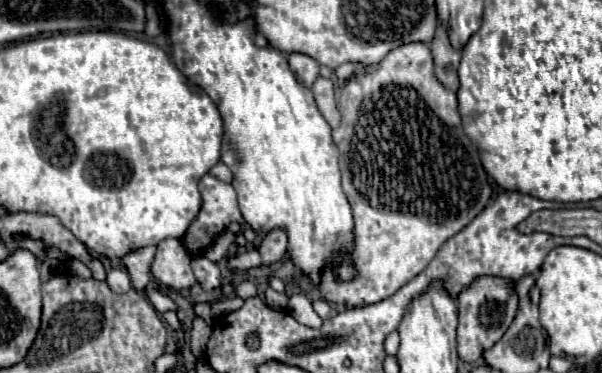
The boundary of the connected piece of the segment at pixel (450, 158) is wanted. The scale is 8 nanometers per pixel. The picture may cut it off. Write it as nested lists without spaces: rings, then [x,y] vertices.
[[[426,43],[400,45],[378,65],[374,73],[348,79],[338,101],[342,123],[332,131],[334,145],[340,151],[342,189],[354,215],[354,247],[350,259],[356,277],[350,281],[338,279],[338,265],[344,257],[336,253],[322,273],[318,291],[326,301],[344,307],[370,305],[394,295],[424,271],[444,241],[464,229],[486,207],[492,195],[478,153],[462,131],[456,95],[444,89],[434,75],[430,47]]]

